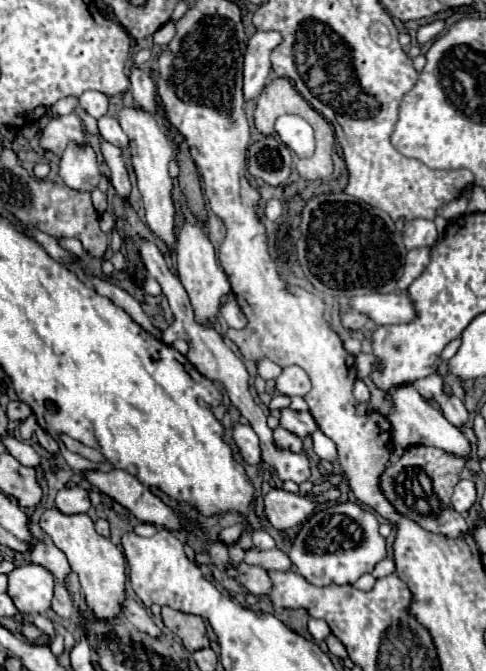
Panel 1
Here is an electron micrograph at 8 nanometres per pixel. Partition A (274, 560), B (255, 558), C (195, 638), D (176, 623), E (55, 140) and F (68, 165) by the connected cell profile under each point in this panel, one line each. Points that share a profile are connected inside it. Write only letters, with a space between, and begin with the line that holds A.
A B
C D
E
F

